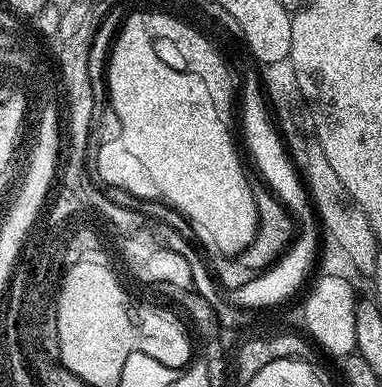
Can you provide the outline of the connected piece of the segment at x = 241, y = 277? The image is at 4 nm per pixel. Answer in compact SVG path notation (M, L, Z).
M258 174L249 177L252 198L256 202L256 214L258 215L258 229L252 238L252 242L239 252L237 256L222 256L219 259L216 280L223 289L231 290L251 282L262 272L268 271L285 254L286 249L293 243L296 235L296 220L282 201L275 196L269 185Z

